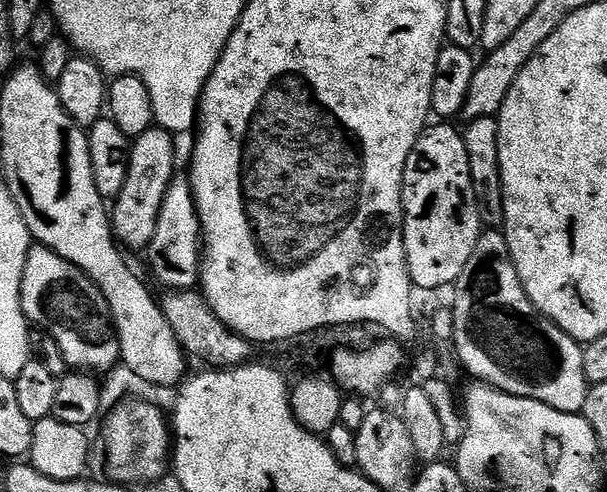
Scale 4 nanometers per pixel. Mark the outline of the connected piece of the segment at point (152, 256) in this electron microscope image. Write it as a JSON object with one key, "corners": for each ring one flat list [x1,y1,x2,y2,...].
{"corners":[[174,176,167,187,159,219,155,223,155,235,147,246,149,269,153,277,162,285,162,290,192,290,201,276,201,258,203,256,203,238,197,219,197,210,193,204,193,187,188,176]]}

